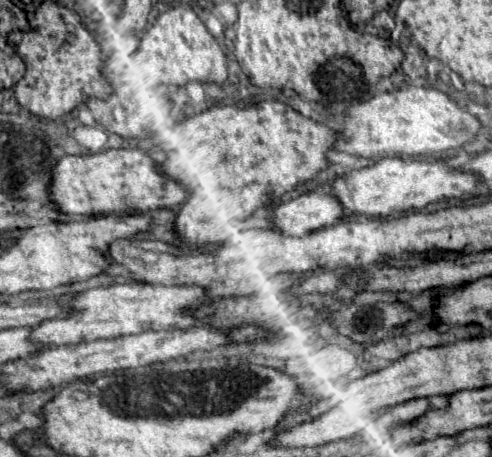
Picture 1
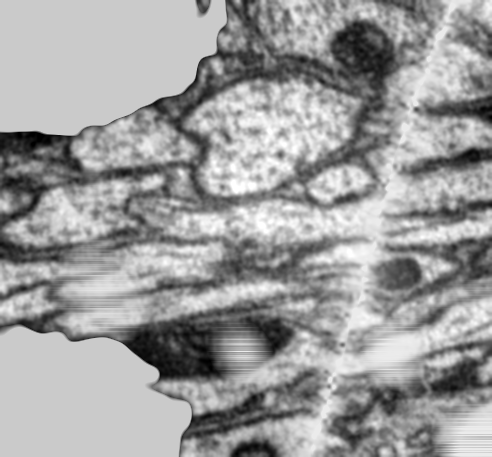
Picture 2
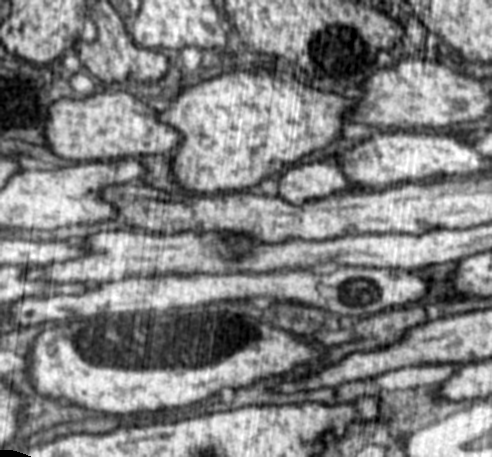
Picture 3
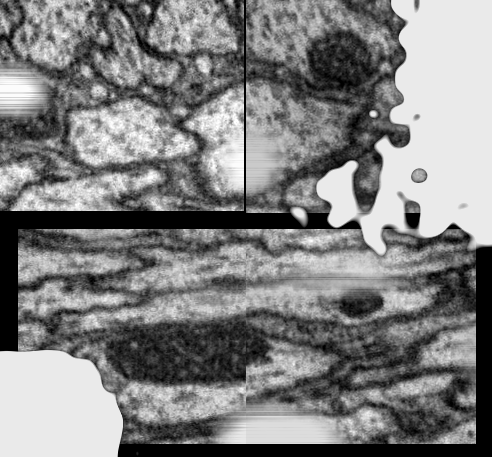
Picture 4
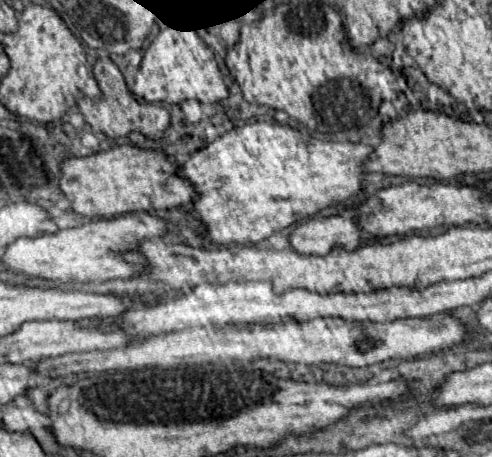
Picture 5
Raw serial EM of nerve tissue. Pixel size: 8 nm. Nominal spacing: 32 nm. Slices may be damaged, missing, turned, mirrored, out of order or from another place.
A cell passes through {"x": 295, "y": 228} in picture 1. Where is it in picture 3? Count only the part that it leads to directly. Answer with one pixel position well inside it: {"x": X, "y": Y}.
{"x": 314, "y": 181}

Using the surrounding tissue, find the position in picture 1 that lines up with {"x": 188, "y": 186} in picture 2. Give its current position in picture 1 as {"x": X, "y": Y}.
{"x": 175, "y": 230}

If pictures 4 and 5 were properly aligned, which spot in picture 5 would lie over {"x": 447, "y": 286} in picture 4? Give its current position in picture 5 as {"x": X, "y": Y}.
{"x": 452, "y": 325}

